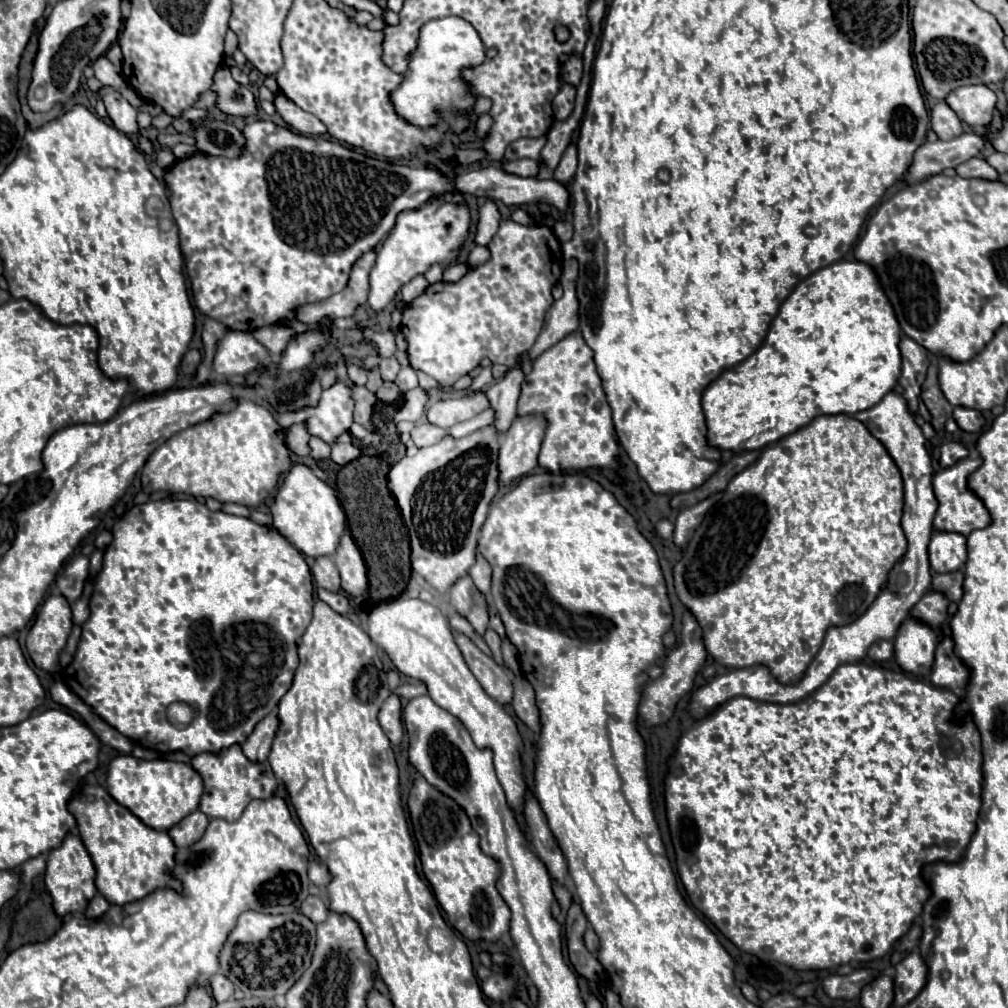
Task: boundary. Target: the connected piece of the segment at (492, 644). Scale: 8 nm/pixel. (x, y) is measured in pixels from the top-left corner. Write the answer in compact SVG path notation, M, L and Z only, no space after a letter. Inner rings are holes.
M491 628L485 632L485 642L487 642L487 646L491 648L493 660L495 660L499 666L503 666L503 656L501 656L501 640L499 640L499 636L497 636Z

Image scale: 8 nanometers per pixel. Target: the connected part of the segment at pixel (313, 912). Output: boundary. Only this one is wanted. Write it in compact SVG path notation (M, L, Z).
M307 896L301 902L301 912L309 920L313 920L315 924L319 924L319 922L323 922L327 918L327 906L325 906L325 902L319 896Z

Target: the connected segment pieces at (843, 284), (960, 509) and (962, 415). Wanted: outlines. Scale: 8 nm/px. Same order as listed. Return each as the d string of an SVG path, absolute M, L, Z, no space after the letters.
M839 260L813 272L797 284L791 296L781 304L779 314L771 322L763 346L741 364L725 370L713 380L701 398L707 420L707 442L717 450L741 454L745 450L761 450L799 428L807 426L821 414L855 414L877 404L895 388L901 374L899 354L901 328L895 312L883 294L871 266L863 262Z
M959 460L957 464L943 468L939 474L933 476L933 490L939 502L935 520L933 520L933 528L935 530L945 530L945 532L957 532L963 536L969 536L973 530L977 528L985 528L987 524L991 524L991 516L987 512L987 508L983 506L983 502L967 488L967 478L971 472L975 472L981 466L981 460Z
M957 406L953 410L953 418L959 424L959 428L965 430L965 432L979 432L983 428L983 424L985 424L981 412L969 410L969 408L961 408L961 406Z

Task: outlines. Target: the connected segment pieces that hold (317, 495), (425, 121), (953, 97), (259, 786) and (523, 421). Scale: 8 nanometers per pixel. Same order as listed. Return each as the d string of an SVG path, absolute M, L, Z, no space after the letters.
M293 464L277 490L275 504L271 506L273 528L281 532L299 552L305 556L333 556L337 542L345 530L345 512L337 500L337 494L331 486L319 480L311 468L305 464Z
M459 16L429 20L419 28L417 46L409 54L401 84L389 94L393 110L401 120L417 128L443 128L451 134L463 134L473 126L471 112L477 102L473 86L463 78L463 70L475 68L485 60L485 46L467 20Z
M961 86L953 90L945 102L953 108L953 112L967 122L971 128L981 128L989 124L993 118L993 108L995 108L995 94L987 86Z
M239 744L223 748L221 752L203 752L193 756L191 766L201 774L205 782L205 792L201 796L199 810L205 812L209 818L223 818L223 820L237 820L247 804L255 798L269 798L277 788L277 778L269 766L269 762L249 762L241 752Z
M539 414L517 416L513 428L503 434L499 452L499 484L511 484L537 468L547 420Z

